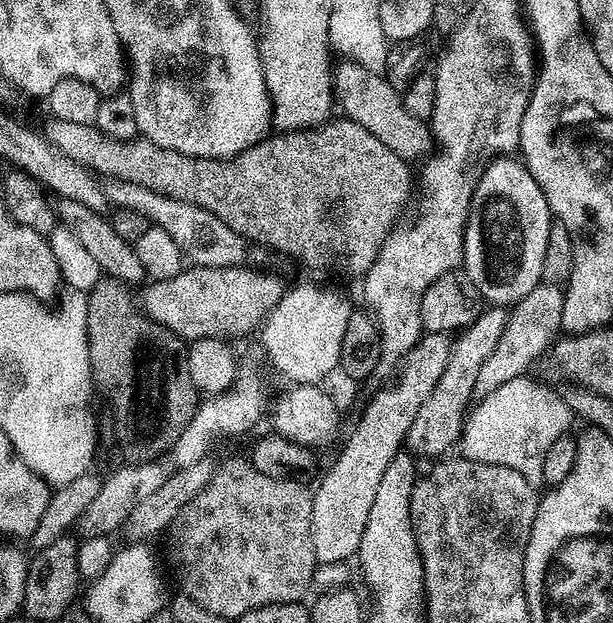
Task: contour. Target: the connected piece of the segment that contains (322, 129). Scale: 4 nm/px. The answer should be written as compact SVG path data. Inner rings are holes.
M54 119L48 120L49 123L47 130L45 130L45 136L53 147L57 147L57 151L61 151L61 155L73 159L73 163L85 167L92 175L98 175L100 178L113 181L135 183L137 187L148 188L149 191L155 191L157 195L169 195L169 199L181 199L185 203L193 203L197 207L209 211L209 215L217 215L217 219L221 219L221 223L225 223L225 227L237 231L237 235L241 235L249 243L254 243L259 247L266 247L268 250L270 250L269 248L276 249L279 253L288 253L289 256L296 257L297 260L304 261L307 265L320 265L323 269L327 269L332 265L339 273L359 273L358 275L366 275L369 267L373 267L373 263L378 259L385 239L391 234L392 229L400 224L401 218L404 216L404 214L402 215L403 208L406 207L407 200L411 197L411 189L413 197L413 169L403 158L399 157L393 151L389 151L389 147L385 147L385 143L381 143L381 139L377 139L377 135L369 135L369 131L365 131L365 127L361 127L355 121L348 121L346 119L335 120L328 120L326 123L313 129L276 132L274 134L276 137L268 135L255 145L250 145L244 153L238 153L236 157L230 159L185 155L184 153L178 153L172 149L161 147L157 143L146 139L109 137L94 124L65 123L64 121L56 121Z

